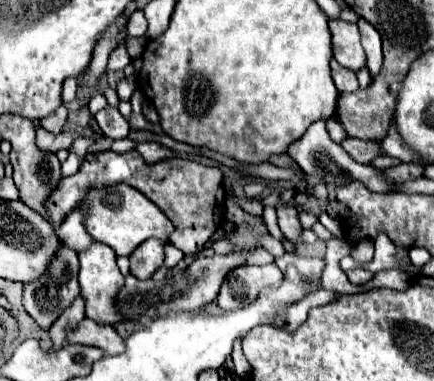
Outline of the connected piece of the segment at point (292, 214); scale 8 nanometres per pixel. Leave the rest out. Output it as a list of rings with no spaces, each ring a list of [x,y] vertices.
[[[278,204],[276,206],[278,210],[278,224],[280,224],[280,230],[282,234],[292,242],[292,244],[300,244],[300,232],[302,232],[302,226],[298,222],[298,212],[292,204]]]

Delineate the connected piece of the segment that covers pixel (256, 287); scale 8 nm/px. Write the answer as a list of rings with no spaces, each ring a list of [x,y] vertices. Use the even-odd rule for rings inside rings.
[[[274,262],[266,266],[238,266],[224,278],[216,304],[222,310],[248,306],[252,300],[256,300],[262,288],[278,286],[282,278],[284,274]]]

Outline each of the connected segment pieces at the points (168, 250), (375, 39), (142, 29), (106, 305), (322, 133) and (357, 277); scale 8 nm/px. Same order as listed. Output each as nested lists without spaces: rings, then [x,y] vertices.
[[[170,243],[165,245],[164,251],[165,259],[163,265],[169,269],[175,267],[184,258],[183,252],[176,250]]]
[[[358,20],[358,28],[362,34],[362,46],[366,50],[368,56],[368,68],[372,72],[372,76],[378,74],[380,66],[382,66],[382,42],[380,42],[380,34],[374,30],[374,26],[368,26],[366,20]]]
[[[134,12],[128,20],[128,36],[144,36],[148,30],[148,20],[144,16],[144,12]]]
[[[94,240],[86,250],[78,252],[78,258],[80,258],[80,276],[78,276],[78,280],[80,280],[82,294],[86,294],[86,290],[88,290],[86,316],[96,320],[96,322],[104,322],[104,324],[114,324],[114,322],[122,320],[120,314],[114,308],[114,298],[116,298],[116,292],[124,286],[124,276],[120,274],[118,266],[116,266],[114,250],[106,244]]]
[[[324,120],[314,122],[314,124],[306,130],[306,134],[304,134],[300,140],[296,140],[296,142],[288,148],[288,154],[290,154],[290,158],[304,170],[306,176],[318,178],[318,180],[322,180],[322,182],[326,182],[326,184],[342,186],[342,184],[348,184],[348,182],[352,182],[352,180],[360,180],[360,182],[362,182],[366,188],[370,188],[372,192],[388,192],[388,190],[392,188],[390,182],[382,180],[382,178],[378,176],[380,170],[376,170],[374,166],[368,166],[368,164],[358,164],[358,162],[354,162],[354,160],[350,158],[350,154],[348,154],[340,144],[332,142],[330,136],[328,136],[328,132],[326,132]]]
[[[362,268],[350,270],[350,272],[346,272],[346,274],[348,274],[348,280],[350,280],[352,284],[366,284],[366,282],[370,282],[370,280],[374,278],[374,274],[372,274],[370,270],[362,270]]]

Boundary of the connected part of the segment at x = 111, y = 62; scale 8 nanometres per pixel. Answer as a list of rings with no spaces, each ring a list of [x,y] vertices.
[[[118,46],[108,58],[108,70],[124,70],[128,64],[130,64],[130,56],[126,52],[126,46]]]

